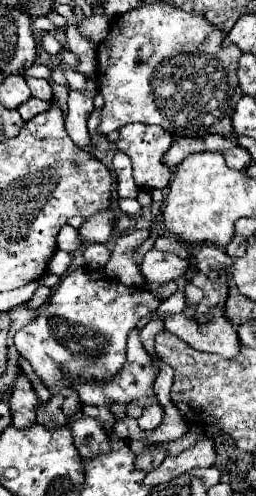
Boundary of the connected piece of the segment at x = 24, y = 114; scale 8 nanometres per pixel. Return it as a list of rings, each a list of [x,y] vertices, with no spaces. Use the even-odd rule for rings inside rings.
[[[31,98],[31,100],[27,100],[21,108],[19,108],[19,114],[21,114],[21,118],[27,122],[27,120],[31,120],[33,116],[37,116],[37,114],[41,114],[43,110],[49,110],[49,102],[39,102],[37,98]]]

